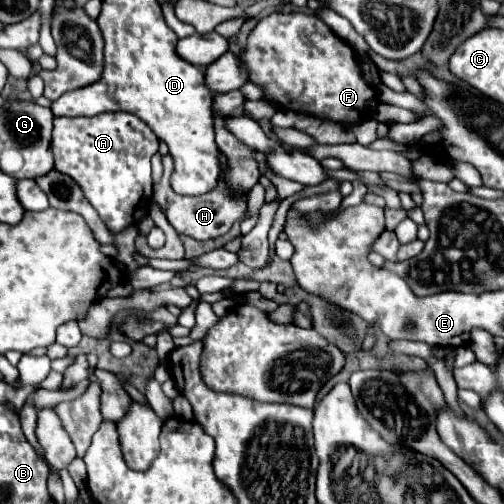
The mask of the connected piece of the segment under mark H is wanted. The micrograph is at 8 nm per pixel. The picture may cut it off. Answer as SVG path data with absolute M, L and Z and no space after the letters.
M219 152L219 162L221 162L221 174L217 180L217 186L213 190L209 190L207 194L201 196L181 196L171 188L171 174L173 174L173 158L171 154L163 156L163 178L161 182L157 182L153 186L153 200L163 208L167 220L171 222L171 226L185 236L191 238L219 238L223 236L233 222L237 222L239 218L245 216L247 212L247 196L243 192L235 192L231 188L231 184L227 182L227 170L229 170L229 158Z

